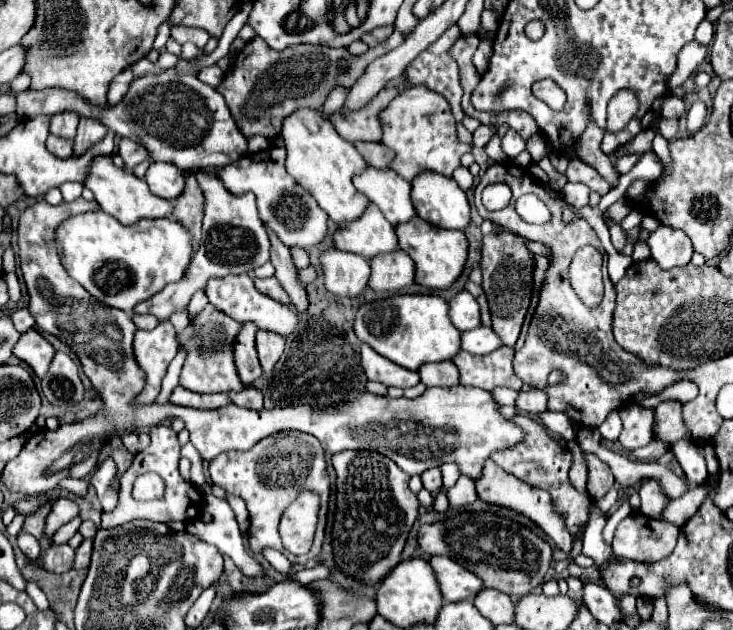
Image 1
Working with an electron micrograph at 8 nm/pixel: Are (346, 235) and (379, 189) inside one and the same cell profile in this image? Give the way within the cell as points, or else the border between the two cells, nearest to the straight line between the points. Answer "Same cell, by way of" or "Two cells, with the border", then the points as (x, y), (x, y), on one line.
Two cells, with the border (370, 203), (377, 205), (377, 208), (381, 210), (383, 216), (385, 216), (385, 218), (395, 227)

